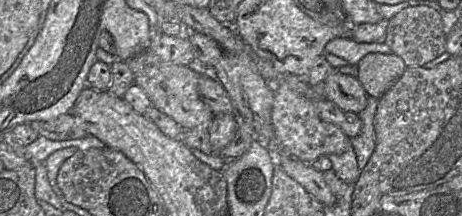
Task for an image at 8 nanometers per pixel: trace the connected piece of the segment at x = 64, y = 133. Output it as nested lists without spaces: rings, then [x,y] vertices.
[[[72,113],[47,121],[32,121],[28,124],[38,132],[39,136],[54,141],[79,139],[89,135],[82,119]]]

